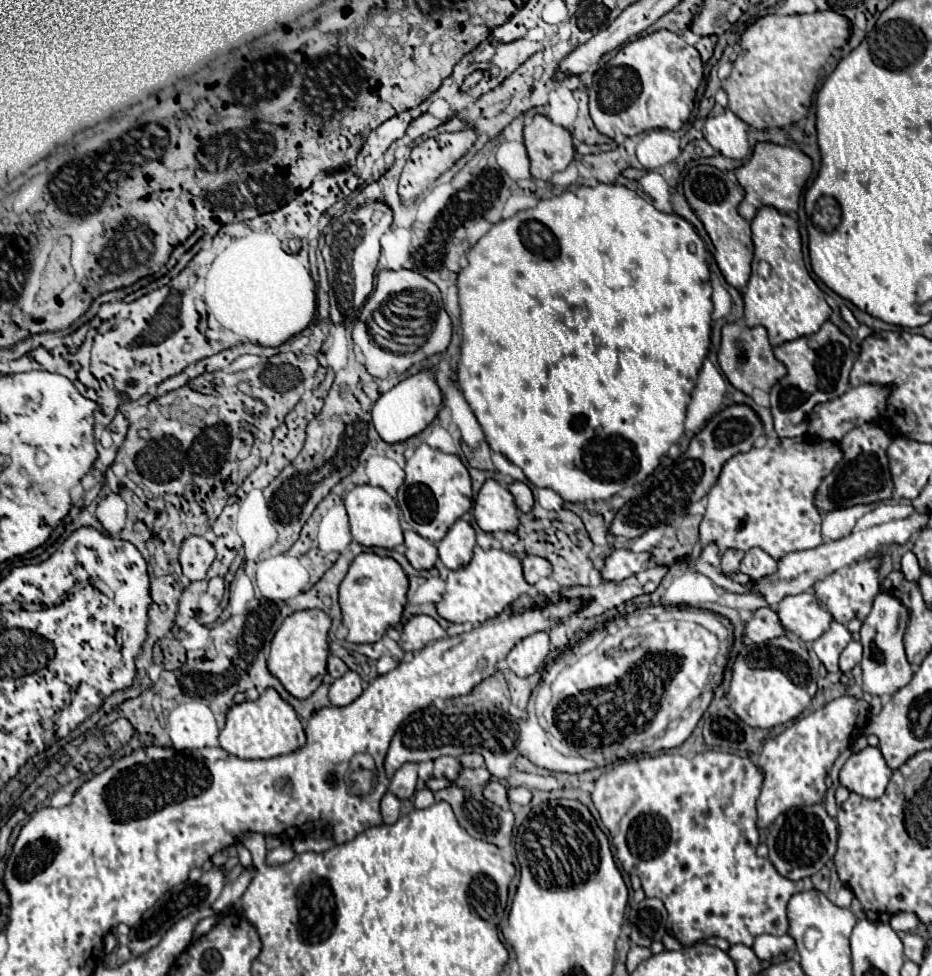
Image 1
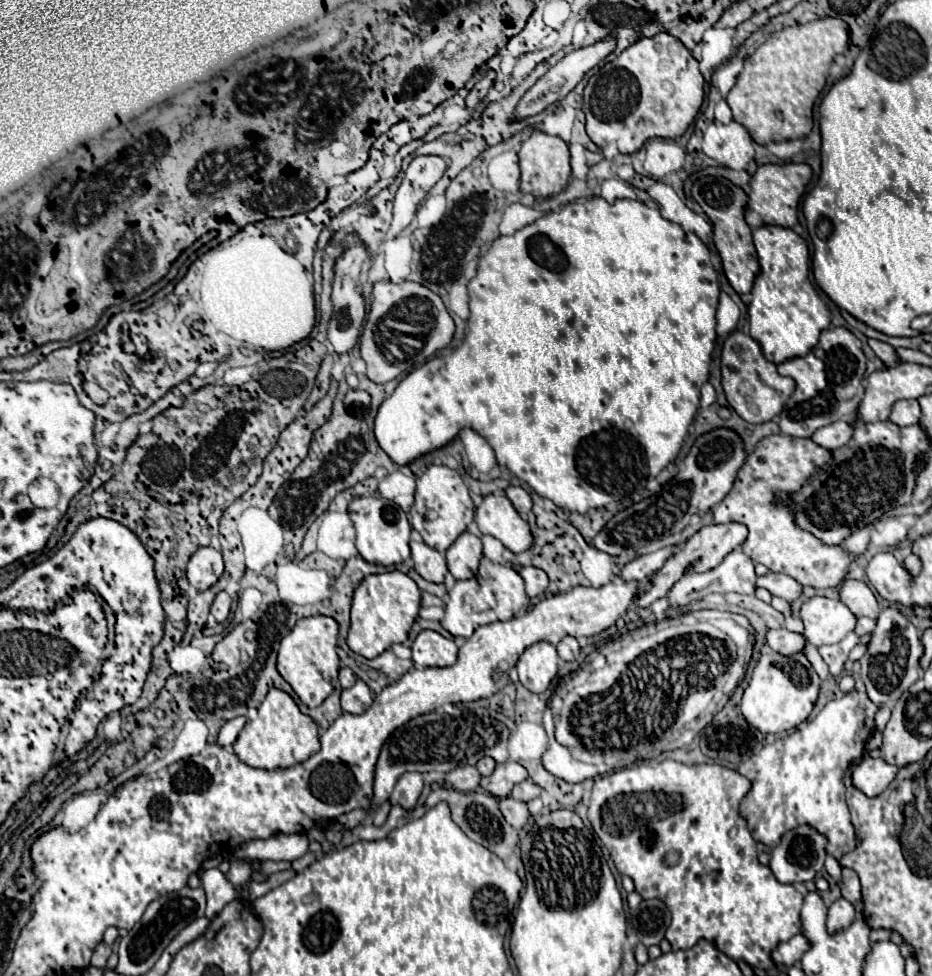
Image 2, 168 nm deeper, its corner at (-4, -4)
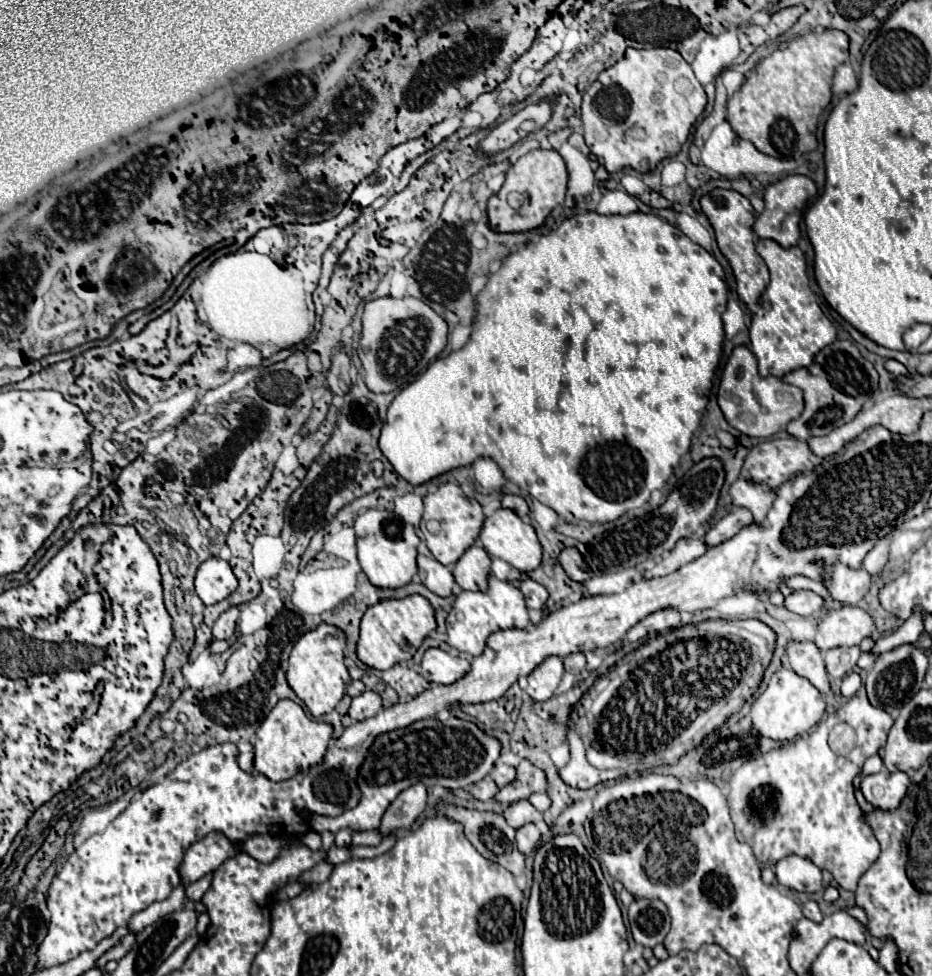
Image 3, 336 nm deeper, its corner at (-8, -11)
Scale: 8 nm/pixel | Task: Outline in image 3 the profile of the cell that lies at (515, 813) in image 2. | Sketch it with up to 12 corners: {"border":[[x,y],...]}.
{"border":[[534,823],[516,829],[516,843],[524,855],[540,843],[540,831]]}

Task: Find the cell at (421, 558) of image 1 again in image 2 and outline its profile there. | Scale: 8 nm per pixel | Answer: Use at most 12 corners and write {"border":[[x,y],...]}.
{"border":[[411,531],[416,572],[428,582],[444,582],[448,568],[442,554]]}

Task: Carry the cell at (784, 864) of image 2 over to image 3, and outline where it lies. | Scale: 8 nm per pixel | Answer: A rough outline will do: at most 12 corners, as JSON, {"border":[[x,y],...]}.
{"border":[[806,857],[776,863],[780,885],[816,893],[822,871]]}

